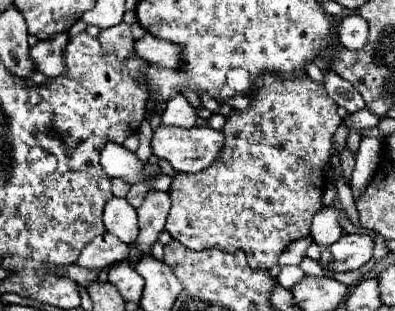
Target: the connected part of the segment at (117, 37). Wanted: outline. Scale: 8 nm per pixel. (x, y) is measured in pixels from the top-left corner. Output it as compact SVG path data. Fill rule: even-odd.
M124 21L118 23L118 25L112 27L112 29L104 29L98 39L100 39L100 43L102 43L102 49L104 49L106 53L116 53L116 57L118 57L120 61L128 59L128 57L132 55L132 51L134 51L134 49L132 49L134 37L132 37L132 33L130 33L130 25L126 25Z

